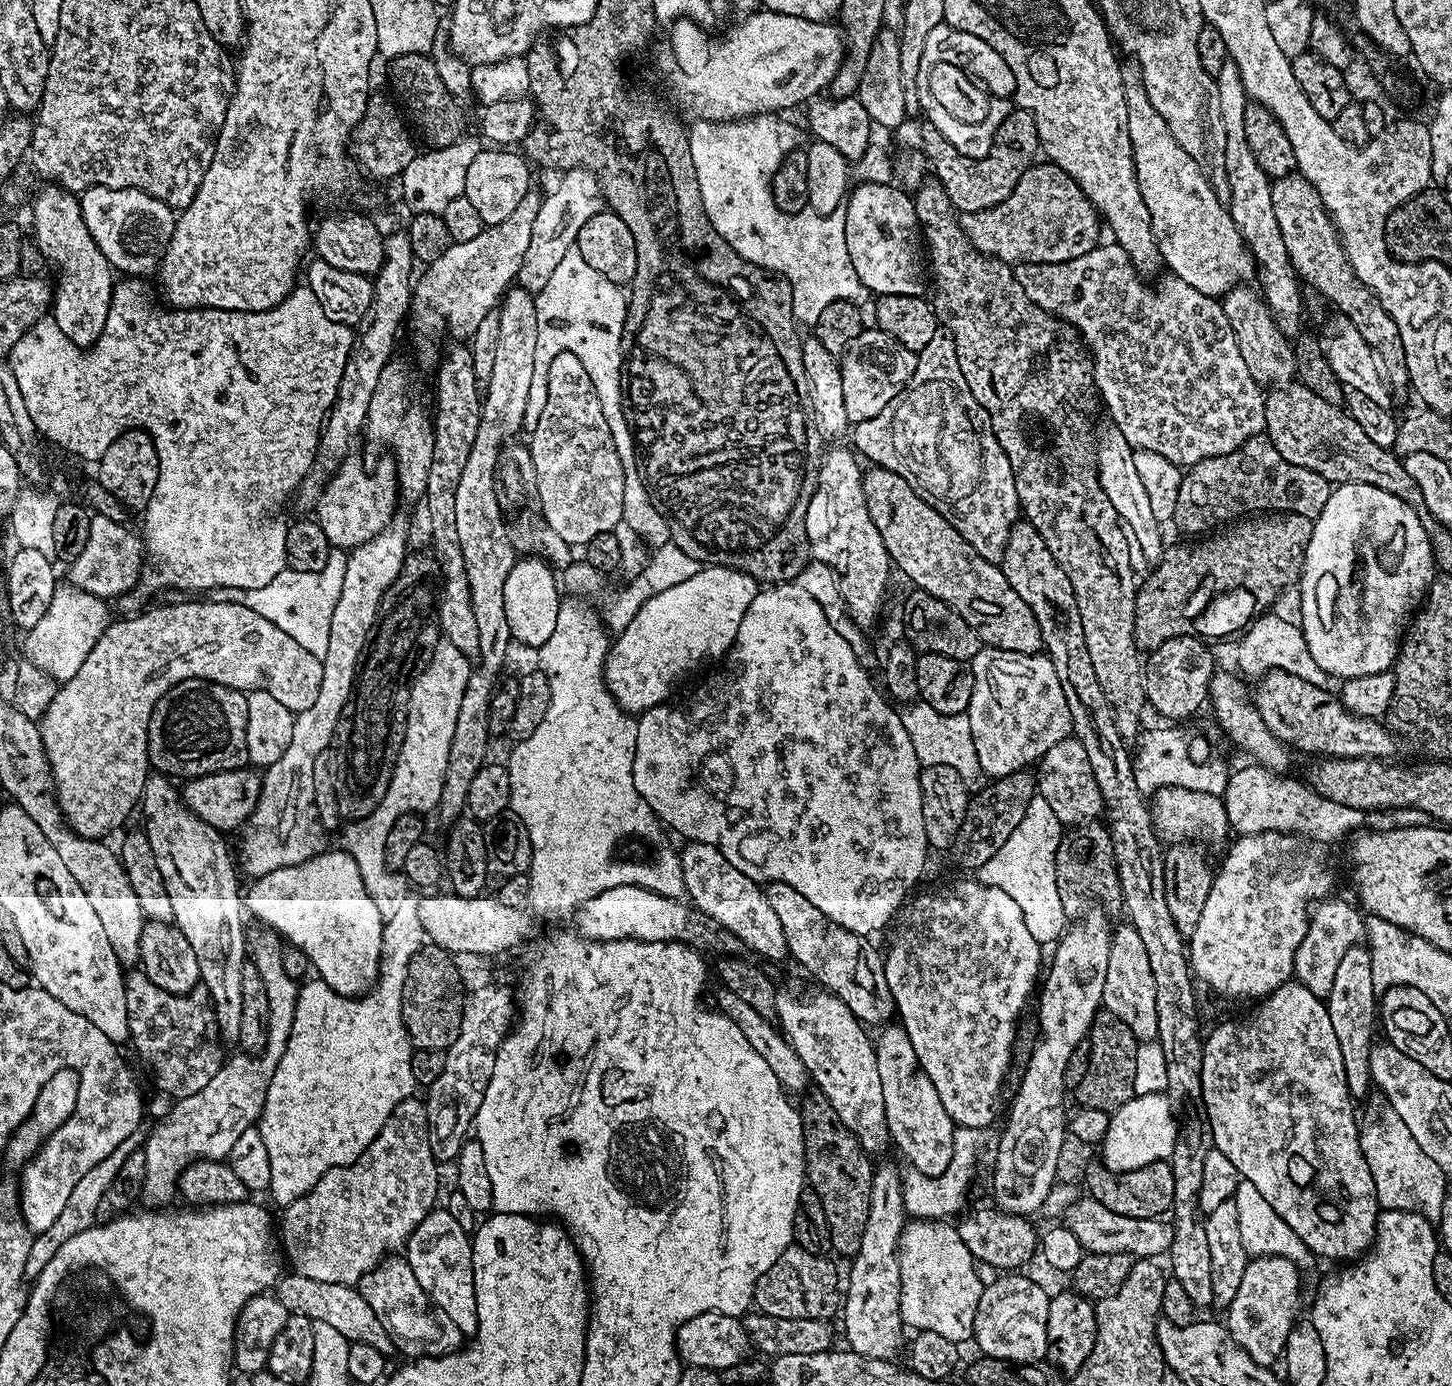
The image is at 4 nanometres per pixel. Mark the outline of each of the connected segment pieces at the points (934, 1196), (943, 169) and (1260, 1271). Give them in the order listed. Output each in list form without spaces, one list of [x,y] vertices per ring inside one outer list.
[[[957,1125],[953,1132],[953,1156],[948,1169],[938,1177],[931,1178],[922,1174],[914,1167],[909,1167],[901,1177],[901,1188],[903,1190],[903,1202],[905,1213],[913,1219],[947,1219],[956,1213],[964,1204],[964,1198],[968,1186],[976,1172],[976,1164],[982,1150],[990,1142],[991,1131],[988,1128],[962,1127]]]
[[[1021,107],[1009,111],[1008,117],[1000,123],[994,134],[990,154],[980,160],[958,154],[958,150],[954,150],[954,146],[942,138],[933,124],[924,122],[921,125],[919,143],[922,151],[931,171],[936,171],[935,179],[946,190],[952,207],[960,214],[986,210],[990,206],[998,206],[998,202],[1006,202],[1006,198],[1010,198],[1010,190],[1018,186],[1018,178],[1022,178],[1022,174],[1026,174],[1026,170],[1032,167],[1041,151],[1034,118]]]
[[[1258,1256],[1249,1259],[1246,1274],[1242,1274],[1242,1283],[1234,1302],[1226,1309],[1226,1327],[1234,1342],[1254,1362],[1261,1366],[1272,1366],[1283,1357],[1284,1347],[1290,1330],[1298,1323],[1296,1311],[1302,1305],[1302,1273],[1294,1261],[1282,1256]]]

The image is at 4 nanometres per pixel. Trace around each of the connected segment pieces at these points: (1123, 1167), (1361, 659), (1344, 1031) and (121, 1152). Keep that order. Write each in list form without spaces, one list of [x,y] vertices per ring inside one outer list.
[[[1163,1092],[1158,1094],[1146,1094],[1145,1096],[1133,1096],[1130,1102],[1126,1102],[1116,1112],[1111,1113],[1108,1129],[1104,1132],[1102,1149],[1104,1156],[1102,1162],[1110,1170],[1125,1172],[1126,1170],[1138,1170],[1142,1166],[1150,1166],[1150,1162],[1168,1160],[1174,1150],[1174,1142],[1178,1131],[1176,1113],[1172,1107],[1172,1101]]]
[[[1341,484],[1333,487],[1326,501],[1326,506],[1323,507],[1322,512],[1318,514],[1316,519],[1312,521],[1310,546],[1306,546],[1304,571],[1301,572],[1298,581],[1298,587],[1302,594],[1302,622],[1299,625],[1304,632],[1306,646],[1310,646],[1310,655],[1314,658],[1314,662],[1318,662],[1318,666],[1322,666],[1322,670],[1329,677],[1340,676],[1339,679],[1341,681],[1358,678],[1366,674],[1378,674],[1379,672],[1389,671],[1398,655],[1398,637],[1405,627],[1404,615],[1407,612],[1409,614],[1415,613],[1423,605],[1433,579],[1434,557],[1432,555],[1432,544],[1428,541],[1428,535],[1422,526],[1422,522],[1416,517],[1415,508],[1398,498],[1394,498],[1394,494],[1390,494],[1378,486]]]
[[[1367,947],[1346,950],[1342,962],[1338,962],[1338,970],[1334,970],[1334,986],[1330,986],[1326,1003],[1330,1023],[1334,1026],[1334,1034],[1342,1050],[1348,1092],[1353,1098],[1360,1098],[1367,1094],[1368,1088],[1373,1087],[1370,1054],[1374,1043],[1372,1035],[1378,1032],[1378,995],[1371,978],[1371,954]]]
[[[137,1129],[134,1134],[130,1134],[129,1138],[124,1138],[122,1142],[114,1148],[112,1154],[107,1155],[102,1162],[98,1162],[89,1173],[82,1174],[81,1181],[74,1186],[72,1193],[69,1195],[68,1201],[65,1203],[60,1214],[58,1214],[57,1221],[43,1232],[37,1233],[33,1239],[30,1248],[30,1254],[27,1255],[26,1266],[24,1267],[24,1277],[28,1280],[35,1279],[54,1258],[58,1247],[69,1238],[74,1238],[76,1234],[87,1232],[92,1228],[92,1225],[97,1223],[97,1208],[102,1200],[102,1194],[106,1192],[108,1186],[113,1182],[114,1177],[118,1174],[119,1167],[130,1156],[130,1154],[139,1151],[143,1147],[146,1139],[146,1134],[143,1129]]]

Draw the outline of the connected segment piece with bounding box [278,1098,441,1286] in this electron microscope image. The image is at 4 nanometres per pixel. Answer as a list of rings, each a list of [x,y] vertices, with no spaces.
[[[409,1098],[404,1100],[393,1112],[390,1118],[382,1126],[380,1133],[374,1138],[374,1142],[370,1142],[370,1146],[363,1154],[360,1155],[354,1164],[346,1164],[342,1168],[331,1168],[323,1178],[320,1179],[313,1188],[308,1191],[308,1195],[298,1198],[293,1204],[287,1205],[283,1209],[284,1221],[279,1221],[278,1236],[284,1239],[283,1255],[292,1263],[291,1267],[298,1274],[302,1274],[306,1278],[315,1278],[317,1282],[338,1282],[339,1284],[359,1285],[360,1279],[367,1272],[372,1272],[389,1254],[396,1254],[407,1245],[410,1234],[418,1226],[418,1222],[426,1216],[426,1214],[437,1207],[438,1200],[436,1195],[440,1192],[440,1168],[441,1165],[434,1158],[432,1147],[430,1146],[430,1134],[428,1133],[428,1109],[423,1099]]]

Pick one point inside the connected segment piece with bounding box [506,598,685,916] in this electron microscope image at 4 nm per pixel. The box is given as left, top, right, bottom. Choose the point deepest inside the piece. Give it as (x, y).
(572, 782)

